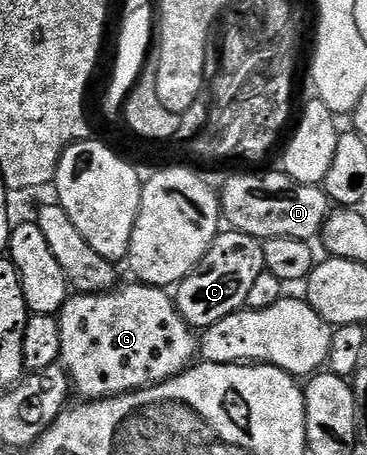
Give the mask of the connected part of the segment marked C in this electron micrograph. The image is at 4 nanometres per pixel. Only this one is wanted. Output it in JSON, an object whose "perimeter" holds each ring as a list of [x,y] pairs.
{"perimeter":[[[222,231],[211,243],[207,255],[193,268],[191,275],[176,286],[175,300],[181,318],[194,331],[209,329],[219,319],[246,308],[245,300],[255,279],[266,272],[263,259],[263,244],[251,235],[236,231]]]}

